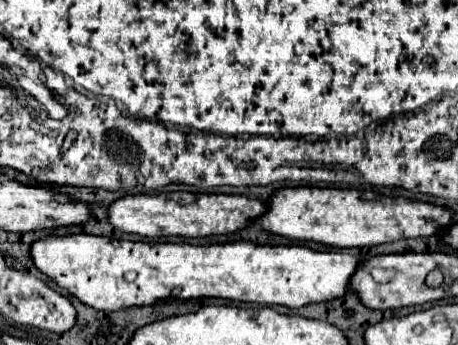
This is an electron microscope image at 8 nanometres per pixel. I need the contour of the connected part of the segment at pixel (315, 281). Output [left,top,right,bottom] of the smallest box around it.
[30,235,358,311]

